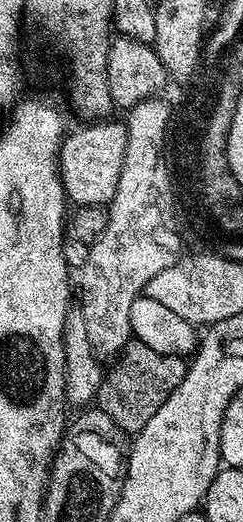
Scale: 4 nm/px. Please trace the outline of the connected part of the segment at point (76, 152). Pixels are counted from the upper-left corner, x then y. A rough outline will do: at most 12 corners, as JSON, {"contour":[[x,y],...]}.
{"contour":[[124,121],[81,124],[61,143],[65,195],[108,207],[127,152]]}

